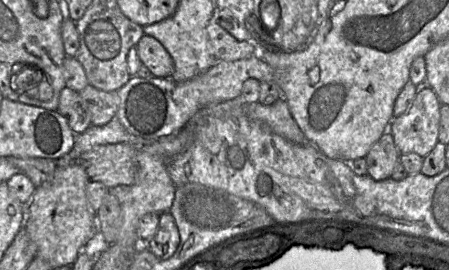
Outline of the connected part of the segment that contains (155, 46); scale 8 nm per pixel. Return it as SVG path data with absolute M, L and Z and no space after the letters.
M144 34L136 44L136 49L139 59L154 77L171 78L173 59L157 39Z

